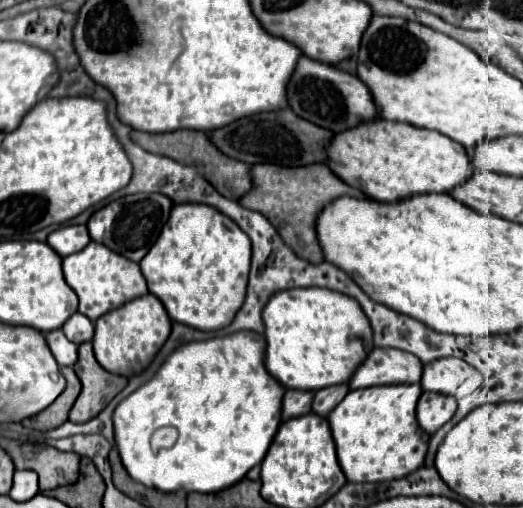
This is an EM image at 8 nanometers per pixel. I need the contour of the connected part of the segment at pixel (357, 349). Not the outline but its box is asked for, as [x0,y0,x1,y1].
[262,288,372,390]

